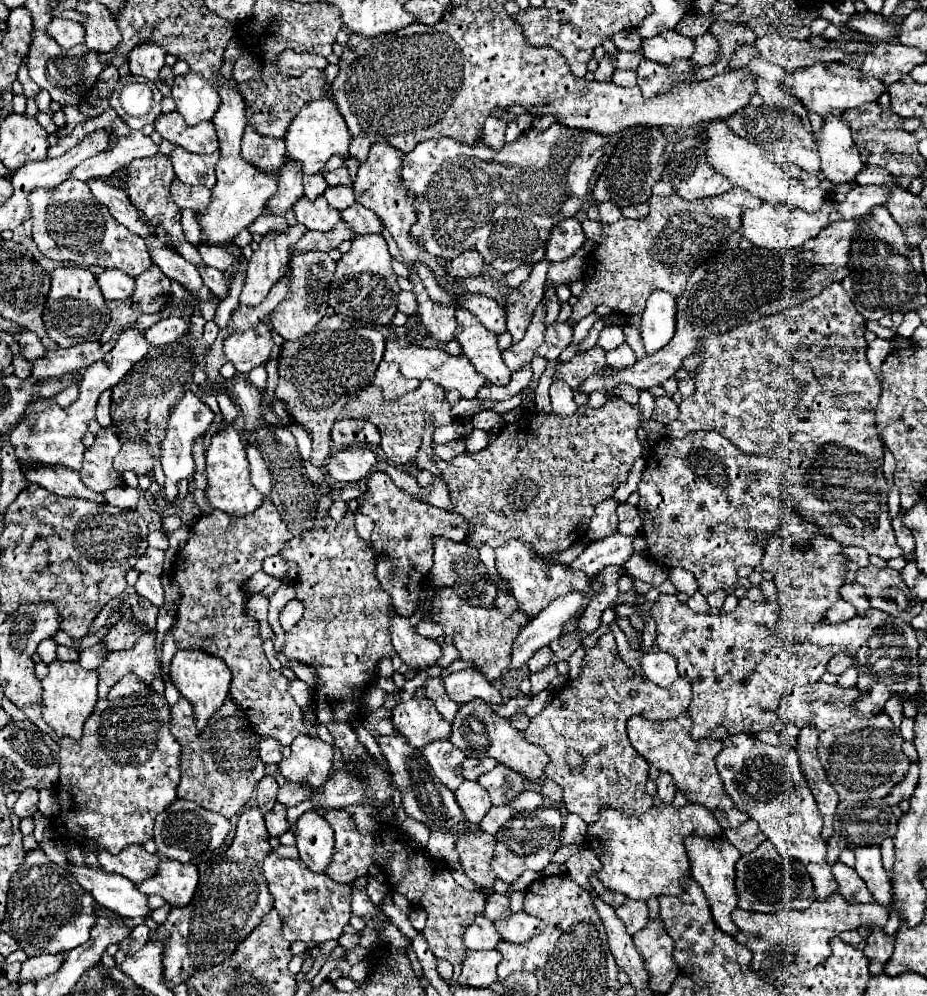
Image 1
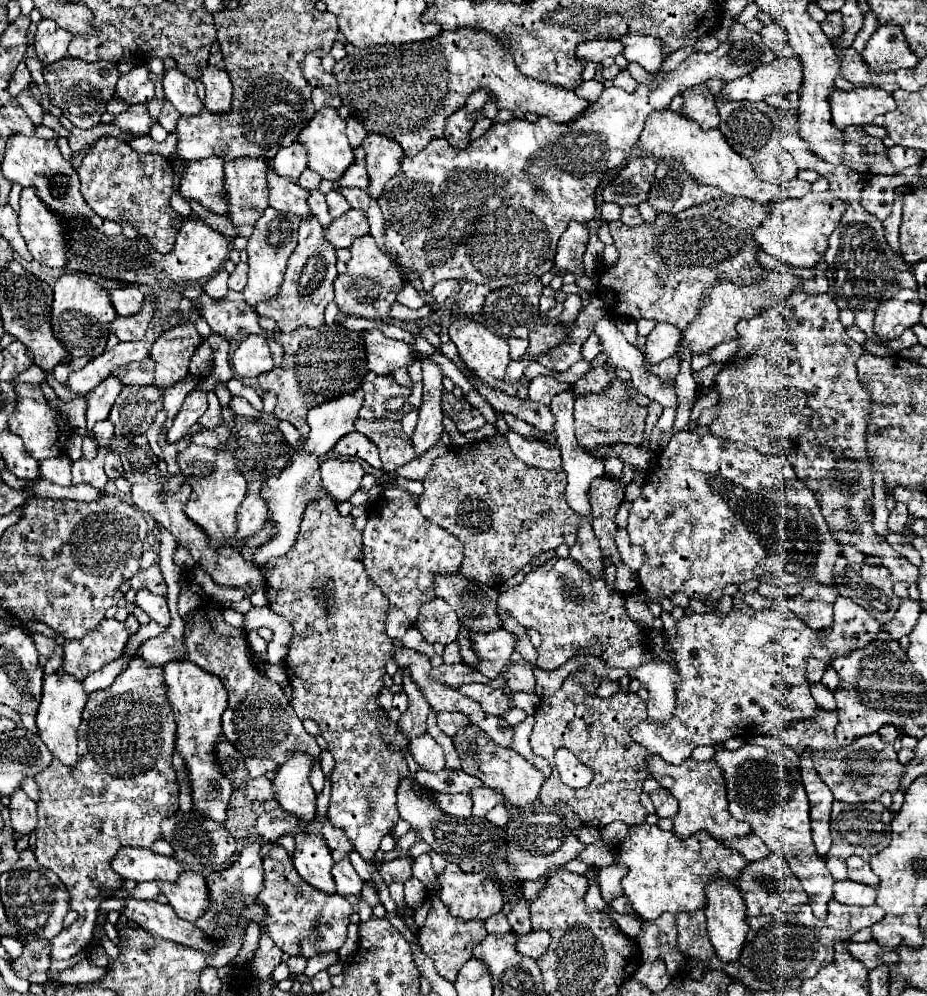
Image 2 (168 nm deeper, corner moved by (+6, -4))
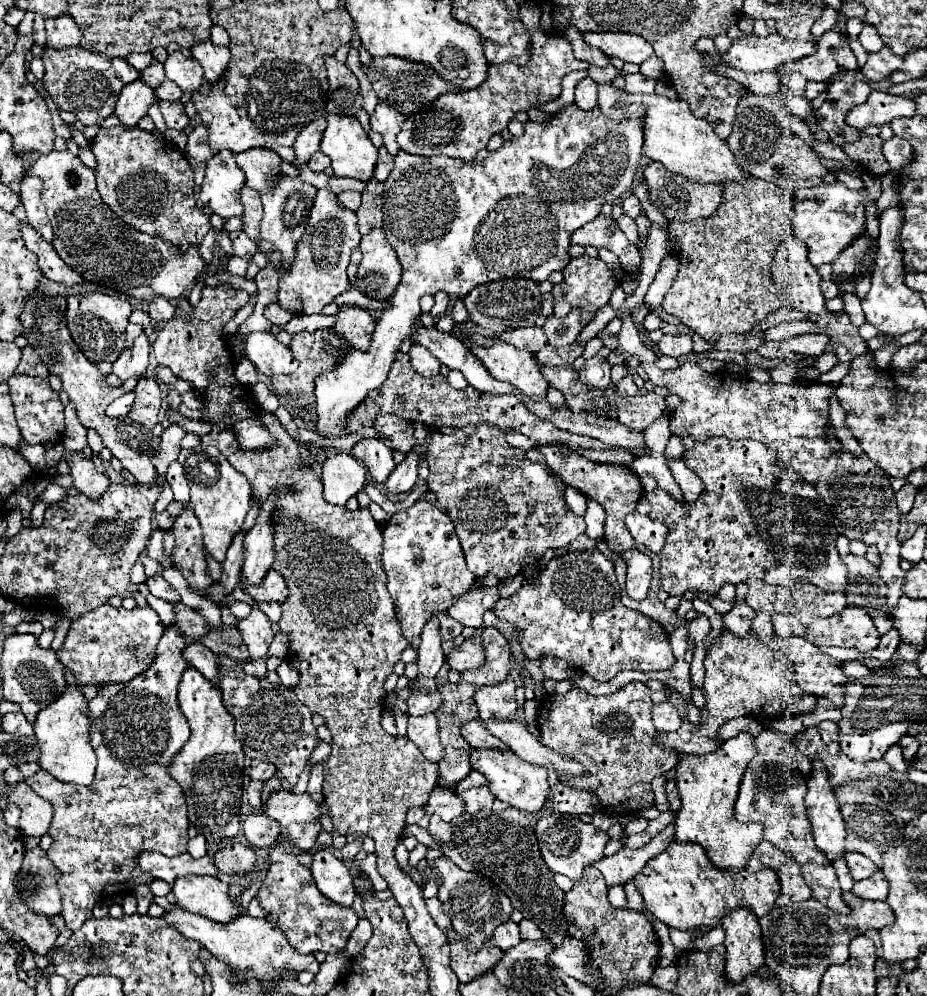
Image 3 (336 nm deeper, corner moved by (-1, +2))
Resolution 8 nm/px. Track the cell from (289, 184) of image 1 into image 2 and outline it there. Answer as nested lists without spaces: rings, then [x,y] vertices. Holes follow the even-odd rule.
[[[293,142],[291,146],[285,146],[277,152],[273,158],[273,168],[279,176],[287,176],[293,182],[299,180],[301,172],[307,168],[307,158],[305,158],[305,148],[299,142]]]

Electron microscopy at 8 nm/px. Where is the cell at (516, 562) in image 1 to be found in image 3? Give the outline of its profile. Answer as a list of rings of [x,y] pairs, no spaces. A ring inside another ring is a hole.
[[[598,550],[592,552],[566,552],[564,556],[552,558],[544,572],[540,572],[534,582],[526,582],[516,594],[500,598],[494,614],[498,620],[506,620],[516,626],[518,642],[524,656],[536,660],[542,656],[564,658],[574,666],[580,666],[588,676],[598,682],[612,680],[622,670],[668,670],[676,664],[668,636],[664,628],[642,612],[630,610],[620,602],[620,592],[614,576],[614,564]]]

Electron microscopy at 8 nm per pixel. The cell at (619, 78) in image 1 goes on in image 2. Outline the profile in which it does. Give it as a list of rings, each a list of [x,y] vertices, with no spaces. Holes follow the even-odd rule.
[[[621,70],[621,74],[613,80],[613,84],[617,86],[617,88],[623,88],[625,92],[633,92],[633,90],[637,90],[637,80],[633,80],[633,76],[627,72],[627,70]]]

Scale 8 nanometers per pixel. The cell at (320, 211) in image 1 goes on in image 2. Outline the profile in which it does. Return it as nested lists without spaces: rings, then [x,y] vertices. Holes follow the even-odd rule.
[[[267,160],[267,186],[269,186],[269,206],[281,212],[293,212],[301,218],[309,218],[311,210],[307,206],[309,192],[301,190],[299,184],[281,178],[273,170],[273,160]]]

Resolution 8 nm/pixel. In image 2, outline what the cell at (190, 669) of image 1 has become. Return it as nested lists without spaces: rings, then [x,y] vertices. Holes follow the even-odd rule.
[[[189,660],[169,662],[163,668],[167,696],[173,704],[175,720],[177,720],[177,752],[185,760],[191,778],[191,802],[193,810],[199,812],[203,818],[215,820],[223,824],[227,820],[229,798],[233,786],[223,778],[221,770],[215,762],[217,738],[221,738],[221,714],[227,710],[227,690],[223,688],[221,680],[213,674],[201,670],[197,664]]]

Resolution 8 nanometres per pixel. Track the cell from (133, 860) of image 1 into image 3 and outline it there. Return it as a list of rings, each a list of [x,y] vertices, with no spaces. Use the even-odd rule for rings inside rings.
[[[140,852],[136,858],[136,864],[144,872],[152,874],[154,878],[166,880],[168,884],[172,884],[172,880],[176,880],[178,876],[186,876],[186,874],[208,874],[208,876],[218,874],[218,868],[214,866],[210,856],[194,860],[188,852],[176,858],[168,858],[160,852]]]

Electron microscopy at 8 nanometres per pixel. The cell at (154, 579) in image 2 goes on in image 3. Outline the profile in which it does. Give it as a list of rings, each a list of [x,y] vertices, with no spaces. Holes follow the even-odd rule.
[[[156,574],[156,576],[152,576],[152,578],[146,578],[146,586],[148,586],[148,590],[150,590],[156,598],[162,598],[162,600],[166,600],[166,602],[180,600],[178,592],[176,592],[160,574]]]

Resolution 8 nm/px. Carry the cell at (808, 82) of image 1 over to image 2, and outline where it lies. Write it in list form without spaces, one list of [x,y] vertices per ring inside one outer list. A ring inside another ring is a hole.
[[[853,88],[851,92],[831,92],[833,122],[839,130],[849,126],[871,124],[875,116],[895,110],[897,104],[891,94],[881,88]]]

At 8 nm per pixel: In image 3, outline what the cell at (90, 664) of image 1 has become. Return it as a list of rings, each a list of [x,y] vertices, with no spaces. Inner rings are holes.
[[[102,604],[96,612],[88,612],[74,620],[64,646],[58,650],[58,660],[72,670],[78,686],[86,684],[108,684],[108,682],[126,682],[136,676],[136,672],[148,668],[152,662],[152,652],[156,648],[156,640],[164,632],[164,624],[160,624],[158,614],[146,608],[112,608],[110,604]]]

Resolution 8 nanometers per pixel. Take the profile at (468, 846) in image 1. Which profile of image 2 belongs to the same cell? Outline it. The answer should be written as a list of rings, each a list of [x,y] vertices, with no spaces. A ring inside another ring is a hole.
[[[447,864],[443,868],[443,872],[437,876],[437,880],[439,880],[437,896],[449,908],[449,912],[455,918],[485,922],[487,918],[491,918],[493,914],[501,912],[501,908],[503,908],[503,894],[499,890],[499,886],[493,884],[493,882],[489,882],[483,872],[465,874],[463,870],[459,870],[457,864]]]

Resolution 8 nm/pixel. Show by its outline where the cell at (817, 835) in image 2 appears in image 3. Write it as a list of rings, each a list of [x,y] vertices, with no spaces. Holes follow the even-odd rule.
[[[826,776],[808,778],[806,812],[814,830],[816,846],[830,858],[836,860],[844,854],[846,828],[840,813],[838,798]]]

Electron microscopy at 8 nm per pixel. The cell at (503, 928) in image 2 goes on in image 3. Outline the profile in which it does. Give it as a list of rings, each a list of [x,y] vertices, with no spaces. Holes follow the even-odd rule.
[[[506,920],[496,928],[492,938],[494,938],[496,946],[500,946],[502,950],[512,948],[512,946],[516,946],[520,942],[520,926],[514,920]]]

